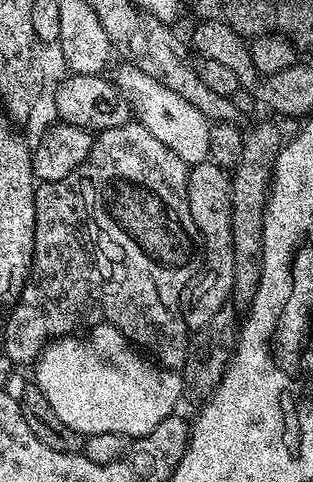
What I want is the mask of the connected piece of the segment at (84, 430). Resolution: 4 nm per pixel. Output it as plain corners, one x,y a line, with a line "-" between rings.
100,327
91,343
76,343
73,336
52,339
34,364
34,386
45,393
53,413
81,437
97,433
121,433
128,437
147,435
161,421
176,414
185,384
178,370
156,365
150,358
131,355
115,331

